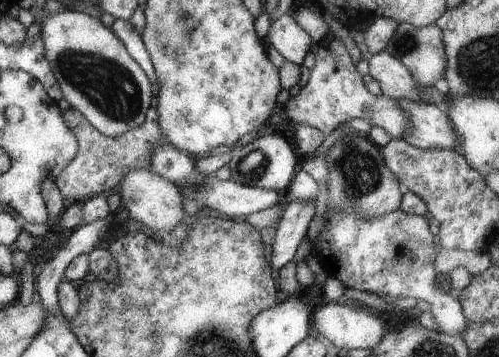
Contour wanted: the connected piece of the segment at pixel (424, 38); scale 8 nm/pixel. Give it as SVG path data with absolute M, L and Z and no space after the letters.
M400 22L384 50L410 71L418 85L433 87L439 79L444 77L443 70L446 68L446 53L442 37L442 29L439 29L437 24L420 28L413 24Z

